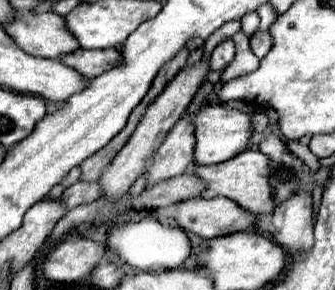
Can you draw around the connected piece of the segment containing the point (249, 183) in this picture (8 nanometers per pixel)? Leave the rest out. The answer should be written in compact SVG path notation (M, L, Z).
M247 149L243 153L239 153L237 157L223 161L219 165L197 165L193 167L195 177L199 177L205 183L205 191L201 193L201 197L205 199L213 199L213 197L227 197L231 201L235 201L239 207L243 207L245 211L253 213L253 215L267 215L273 211L273 199L271 199L271 187L269 187L269 169L267 169L267 157L261 151L255 149Z

